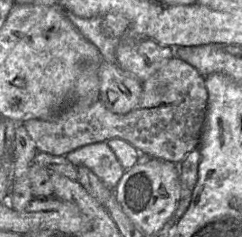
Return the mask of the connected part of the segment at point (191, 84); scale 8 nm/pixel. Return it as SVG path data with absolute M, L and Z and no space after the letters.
M173 56L169 61L167 61L156 73L143 82L143 93L142 98L139 104L129 113L126 114L117 114L110 111L100 100L100 94L95 97L82 97L75 96L72 97L70 102L65 108L63 108L56 115L47 118L47 119L30 119L23 123L32 140L36 144L36 149L39 152L45 152L54 156L66 156L70 152L83 147L85 145L97 143L97 142L107 142L112 138L121 138L134 147L136 147L142 156L154 157L166 161L173 162L175 164L180 164L184 159L196 148L199 148L201 135L204 129L206 115L207 115L207 106L208 106L208 91L205 85L205 76L203 76L195 67L188 64L184 60Z

